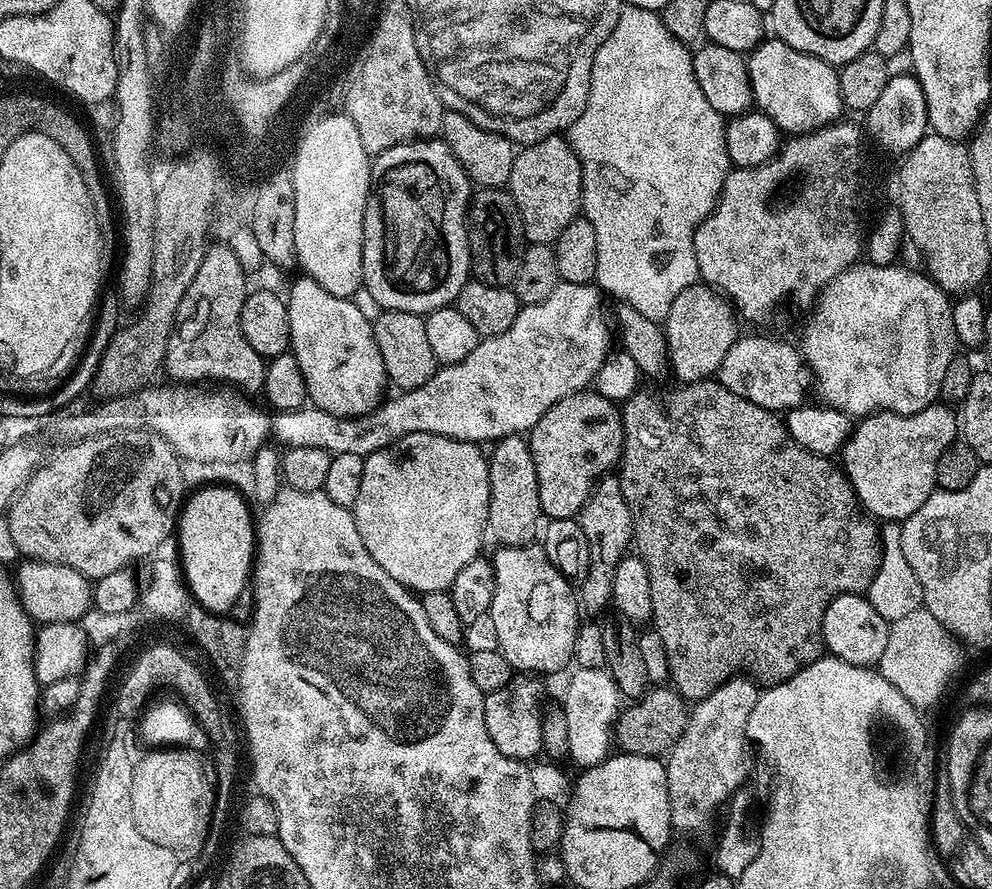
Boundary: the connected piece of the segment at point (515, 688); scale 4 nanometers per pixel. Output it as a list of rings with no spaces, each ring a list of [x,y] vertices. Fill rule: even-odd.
[[[516,674],[502,690],[494,690],[484,697],[484,713],[486,714],[486,730],[490,730],[490,738],[494,738],[494,746],[515,760],[532,762],[536,755],[543,751],[544,713],[540,706],[540,697],[544,694],[544,686],[532,674]]]

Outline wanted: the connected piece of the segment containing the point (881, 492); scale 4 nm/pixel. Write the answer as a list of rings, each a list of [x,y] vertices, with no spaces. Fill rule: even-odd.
[[[937,402],[926,406],[922,410],[918,410],[914,414],[898,414],[897,412],[873,412],[871,416],[865,416],[853,427],[852,435],[845,441],[842,447],[842,457],[844,456],[844,464],[842,463],[842,471],[848,477],[848,481],[852,483],[852,489],[856,492],[856,498],[859,507],[863,509],[869,517],[875,518],[880,522],[903,522],[906,518],[910,518],[910,514],[914,514],[914,510],[918,510],[918,506],[922,506],[922,502],[926,502],[926,498],[930,498],[930,494],[937,491],[935,478],[936,463],[947,448],[958,440],[958,416],[949,405],[943,402]]]

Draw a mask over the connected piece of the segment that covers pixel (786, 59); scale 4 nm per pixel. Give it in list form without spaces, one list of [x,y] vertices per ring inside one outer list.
[[[765,38],[747,53],[748,78],[752,87],[755,107],[767,114],[777,128],[784,134],[813,132],[815,128],[825,128],[828,124],[841,119],[840,112],[845,111],[842,94],[838,90],[838,71],[825,60],[819,60],[805,52],[794,50],[786,42],[775,38]]]

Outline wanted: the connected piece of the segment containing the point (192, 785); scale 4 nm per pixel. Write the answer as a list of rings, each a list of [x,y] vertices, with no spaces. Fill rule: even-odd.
[[[161,747],[164,756],[148,756],[148,760],[144,760],[144,764],[140,764],[140,768],[136,768],[136,784],[132,784],[132,804],[136,804],[136,820],[140,820],[140,828],[144,828],[144,832],[148,832],[148,836],[152,836],[152,840],[162,840],[162,844],[168,844],[168,848],[176,848],[176,852],[180,852],[180,860],[186,856],[192,857],[195,861],[197,858],[192,855],[195,852],[197,856],[201,855],[204,843],[207,840],[208,831],[211,828],[212,815],[215,812],[216,802],[216,769],[211,763],[208,764],[203,760],[204,756],[199,751],[181,747]]]

